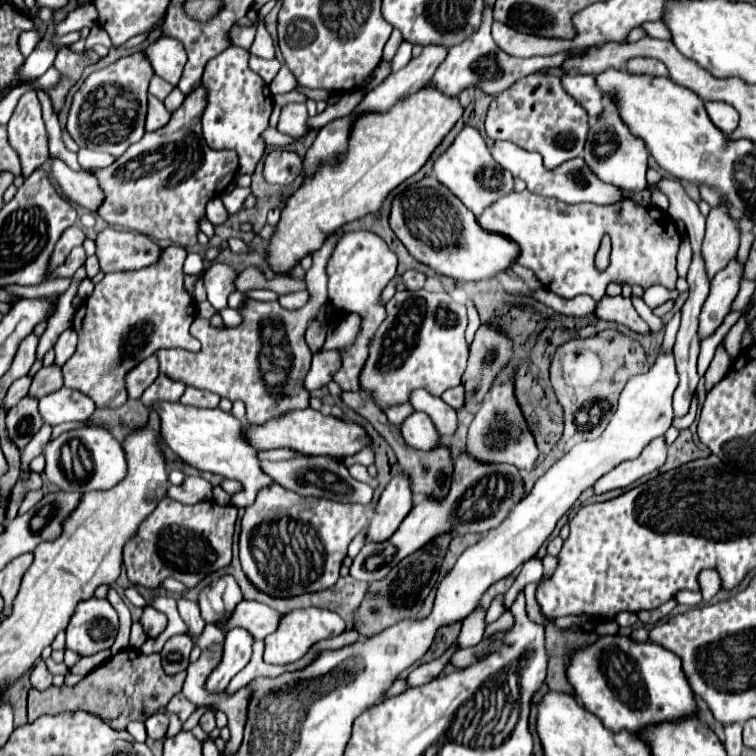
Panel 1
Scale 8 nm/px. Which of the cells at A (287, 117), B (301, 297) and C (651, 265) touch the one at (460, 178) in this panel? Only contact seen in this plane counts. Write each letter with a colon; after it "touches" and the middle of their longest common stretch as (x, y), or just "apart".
A: apart
B: apart
C: touches (493, 202)

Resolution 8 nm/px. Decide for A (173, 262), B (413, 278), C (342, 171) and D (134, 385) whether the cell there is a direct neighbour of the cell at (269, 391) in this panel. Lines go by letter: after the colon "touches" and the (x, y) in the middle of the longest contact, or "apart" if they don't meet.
A: touches (183, 348)
B: apart
C: touches (325, 239)
D: touches (158, 363)

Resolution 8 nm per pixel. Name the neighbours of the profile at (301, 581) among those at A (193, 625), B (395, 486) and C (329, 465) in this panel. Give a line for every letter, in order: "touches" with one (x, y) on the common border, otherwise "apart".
A: apart
B: touches (368, 521)
C: touches (315, 496)

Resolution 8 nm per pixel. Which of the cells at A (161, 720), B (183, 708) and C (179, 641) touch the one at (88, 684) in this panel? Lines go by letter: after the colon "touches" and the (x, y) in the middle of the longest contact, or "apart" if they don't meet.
A: touches (153, 713)
B: touches (170, 699)
C: touches (165, 671)

